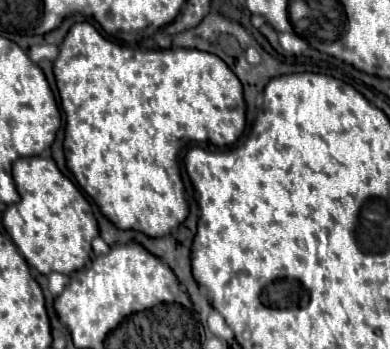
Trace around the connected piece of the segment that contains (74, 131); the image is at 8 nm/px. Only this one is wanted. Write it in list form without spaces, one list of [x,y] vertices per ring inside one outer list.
[[[79,22],[75,24],[69,34],[65,36],[65,40],[59,46],[59,56],[53,62],[53,74],[55,74],[55,82],[57,82],[57,90],[61,96],[61,106],[65,110],[67,116],[67,126],[65,126],[65,160],[67,160],[67,168],[71,170],[71,174],[75,176],[77,184],[93,198],[93,202],[99,206],[101,214],[105,218],[109,218],[117,228],[121,230],[137,230],[143,232],[151,238],[163,238],[167,236],[173,228],[177,228],[189,214],[185,196],[183,196],[183,184],[181,184],[181,176],[177,172],[177,154],[183,146],[187,146],[187,142],[209,142],[213,146],[223,148],[231,146],[243,132],[245,128],[245,102],[243,102],[243,88],[241,82],[237,80],[237,76],[229,70],[229,66],[219,58],[213,56],[209,52],[197,52],[197,50],[185,50],[185,48],[167,48],[167,50],[129,50],[129,48],[121,48],[115,42],[109,42],[107,38],[103,38],[89,22]]]

